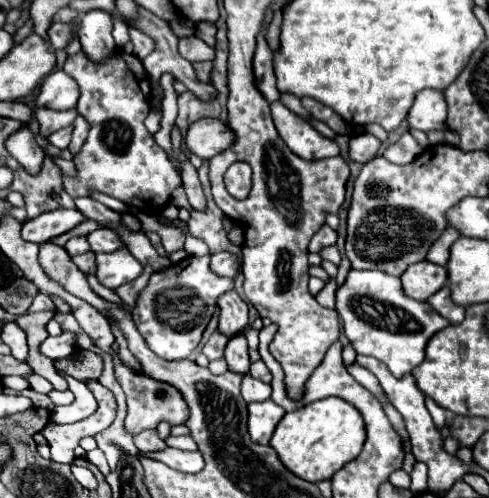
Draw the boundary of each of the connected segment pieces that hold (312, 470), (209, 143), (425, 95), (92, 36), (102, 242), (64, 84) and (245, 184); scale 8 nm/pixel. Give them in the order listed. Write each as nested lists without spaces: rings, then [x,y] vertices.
[[[329,396],[287,412],[275,428],[271,446],[293,474],[309,482],[319,482],[331,478],[341,466],[351,462],[361,452],[365,432],[365,420],[361,412],[347,400]]]
[[[203,118],[191,124],[187,134],[187,150],[201,156],[203,160],[209,160],[211,156],[217,156],[223,152],[223,148],[231,148],[231,128],[227,128],[227,122],[217,118]]]
[[[421,90],[409,110],[407,122],[411,128],[423,132],[443,132],[447,130],[447,104],[443,92]]]
[[[93,10],[81,18],[79,40],[85,56],[91,58],[91,62],[101,64],[115,54],[117,44],[111,36],[111,28],[113,18],[103,10]]]
[[[97,228],[91,234],[87,234],[87,242],[93,252],[113,252],[123,246],[119,236],[107,228]]]
[[[55,70],[43,80],[41,90],[35,98],[35,106],[51,110],[69,110],[75,108],[77,98],[79,98],[77,82],[63,70]]]
[[[236,162],[228,168],[224,182],[232,196],[237,200],[245,200],[251,190],[251,168],[243,162]]]

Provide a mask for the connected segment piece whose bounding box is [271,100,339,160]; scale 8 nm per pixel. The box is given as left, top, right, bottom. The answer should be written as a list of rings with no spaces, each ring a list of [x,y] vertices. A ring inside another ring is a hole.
[[[279,100],[271,104],[271,114],[279,136],[297,156],[305,160],[321,160],[339,154],[339,146],[335,144],[335,140],[321,136],[305,118],[293,114]]]

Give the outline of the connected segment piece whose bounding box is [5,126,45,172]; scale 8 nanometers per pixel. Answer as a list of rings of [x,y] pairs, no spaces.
[[[23,126],[19,132],[11,134],[7,138],[7,150],[11,156],[15,156],[19,160],[19,164],[27,170],[27,172],[39,172],[39,168],[43,166],[43,148],[35,142],[35,136],[31,134],[31,130],[27,126]]]

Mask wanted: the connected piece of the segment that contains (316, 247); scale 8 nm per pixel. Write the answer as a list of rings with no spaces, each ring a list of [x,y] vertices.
[[[323,224],[323,228],[319,228],[319,232],[315,232],[315,236],[311,238],[309,250],[311,250],[311,252],[319,252],[321,248],[335,244],[335,240],[337,240],[337,232],[335,232],[331,226]]]

